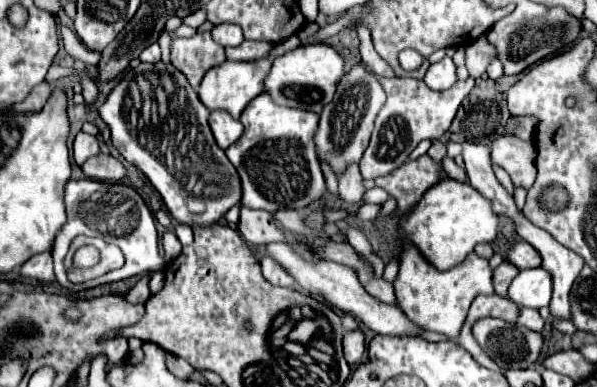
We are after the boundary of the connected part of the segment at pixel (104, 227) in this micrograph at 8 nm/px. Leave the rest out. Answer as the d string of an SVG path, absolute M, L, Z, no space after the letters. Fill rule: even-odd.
M69 180L65 184L65 204L67 204L67 224L57 234L53 244L53 262L55 262L56 281L64 288L71 291L89 290L101 284L119 282L125 278L131 278L135 274L143 276L147 272L159 270L163 266L163 256L159 252L159 236L155 230L155 220L149 208L145 206L143 198L125 184L111 184L111 182L99 182L99 180ZM87 234L87 236L101 236L105 242L117 244L125 254L125 264L119 270L107 272L101 278L89 280L81 284L73 284L69 281L63 258L69 250L69 244L75 236Z

